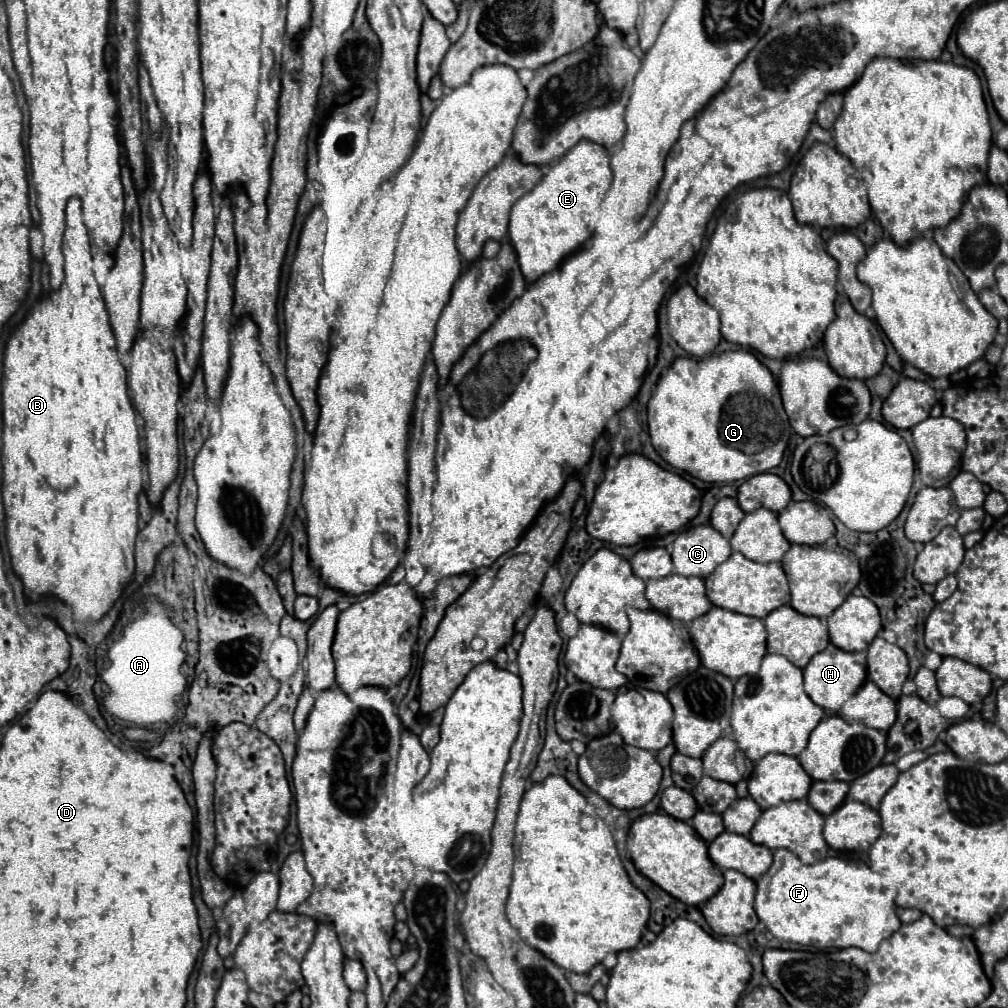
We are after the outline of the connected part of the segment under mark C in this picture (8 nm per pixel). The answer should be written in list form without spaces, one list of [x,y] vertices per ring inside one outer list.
[[[708,523],[682,531],[672,543],[674,571],[684,577],[708,577],[730,555],[732,547],[728,539]]]

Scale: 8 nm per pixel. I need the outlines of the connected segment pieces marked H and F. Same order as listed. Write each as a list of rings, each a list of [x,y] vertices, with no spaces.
[[[832,643],[820,651],[820,655],[814,655],[810,663],[804,667],[804,691],[810,695],[810,699],[830,711],[838,711],[844,701],[848,701],[862,685],[869,679],[866,672],[866,653],[850,653],[834,647]]]
[[[776,849],[772,867],[756,879],[754,909],[758,919],[780,941],[818,949],[858,947],[874,953],[902,925],[894,899],[896,887],[874,873],[864,861],[852,863],[828,857],[814,865],[804,865],[792,851]]]

